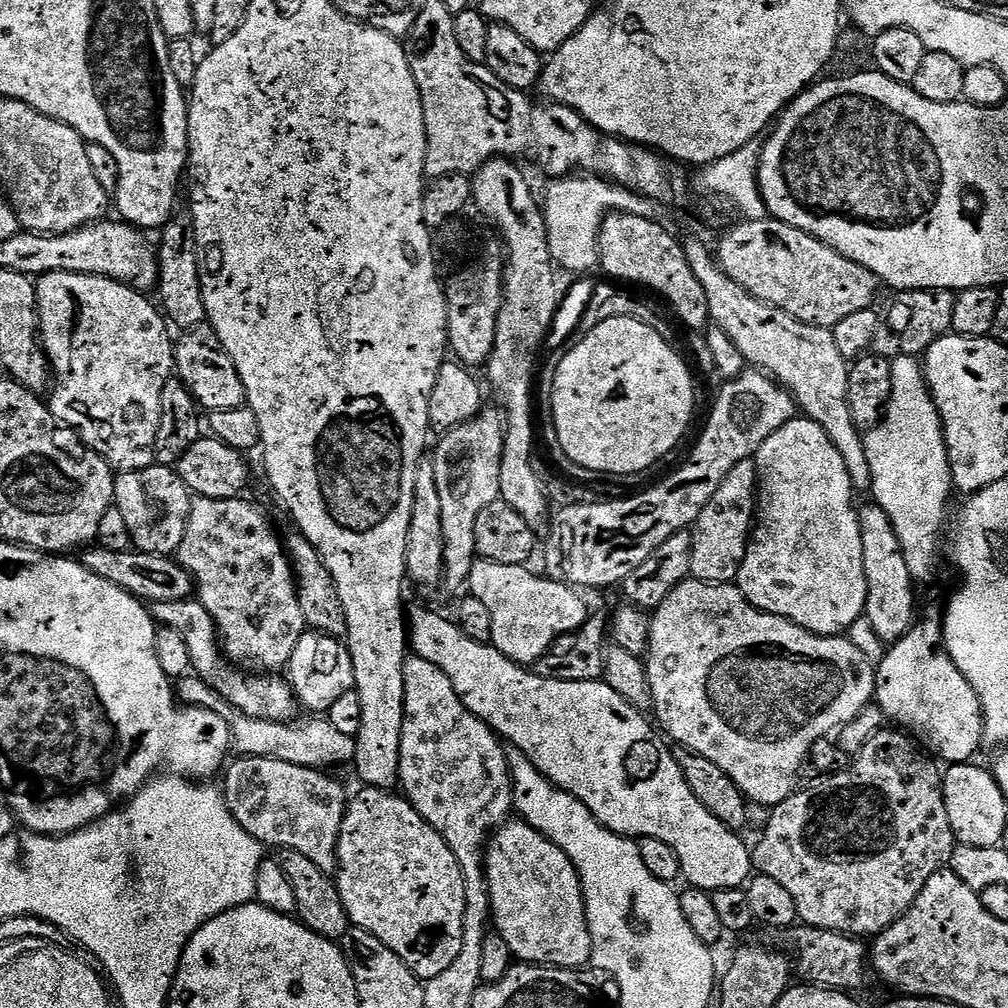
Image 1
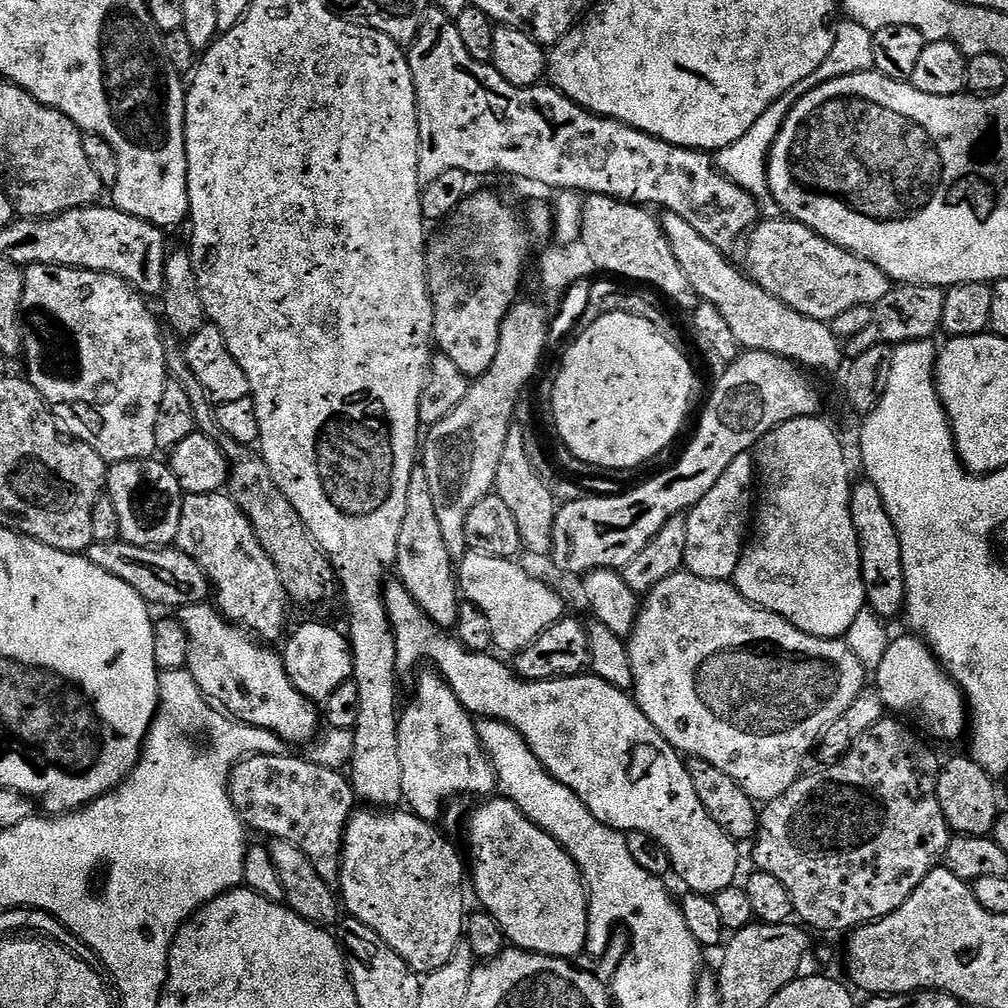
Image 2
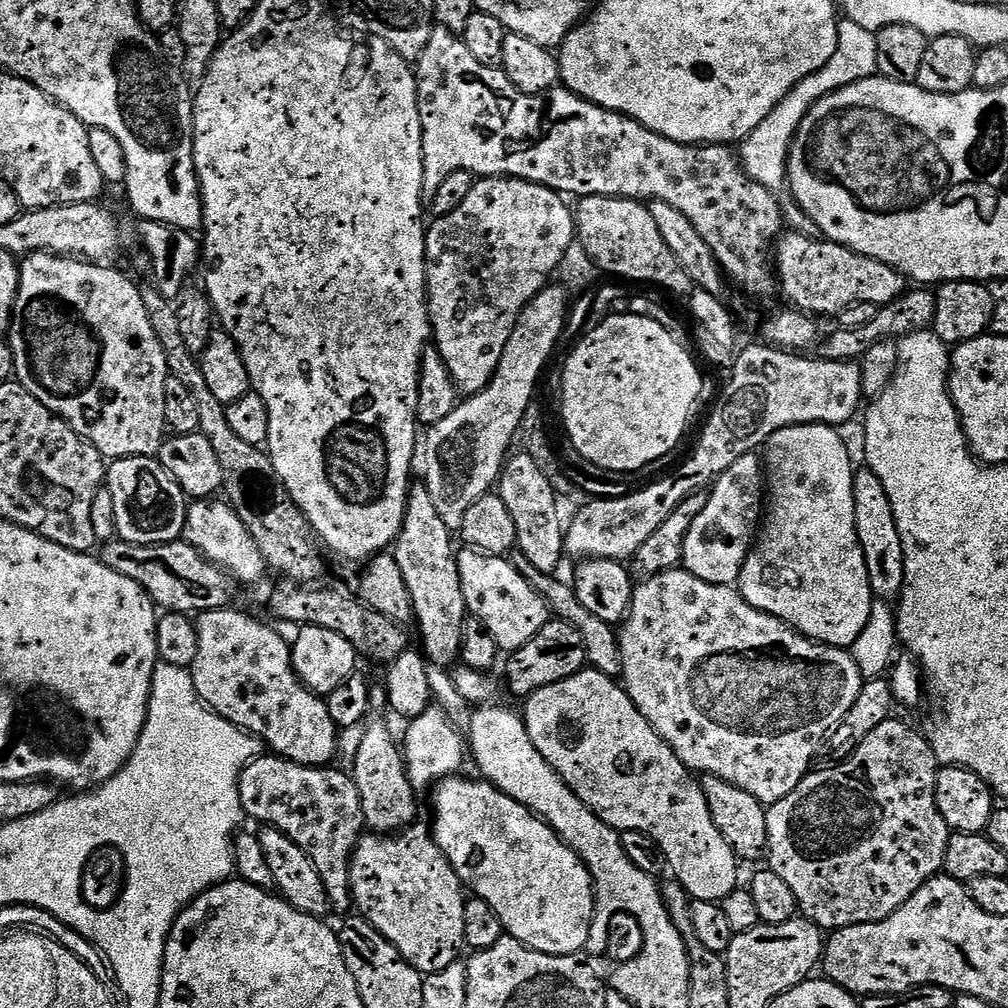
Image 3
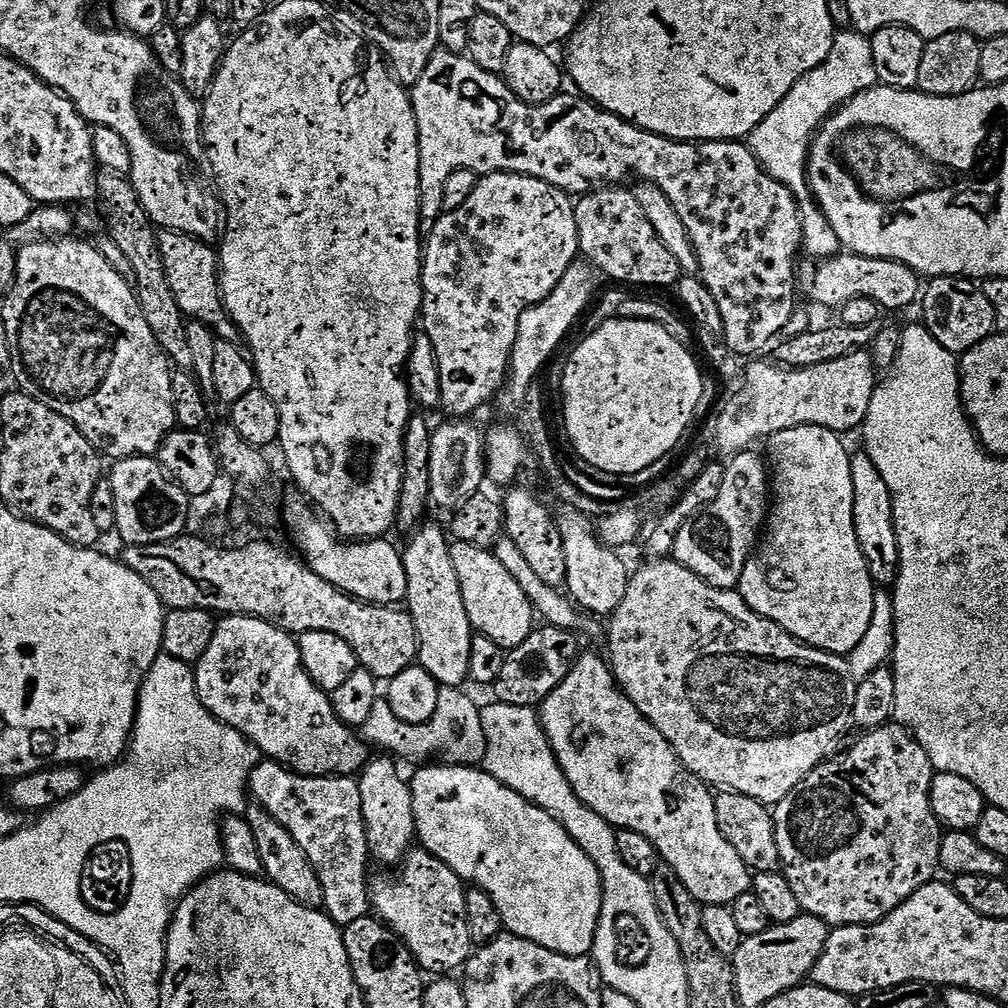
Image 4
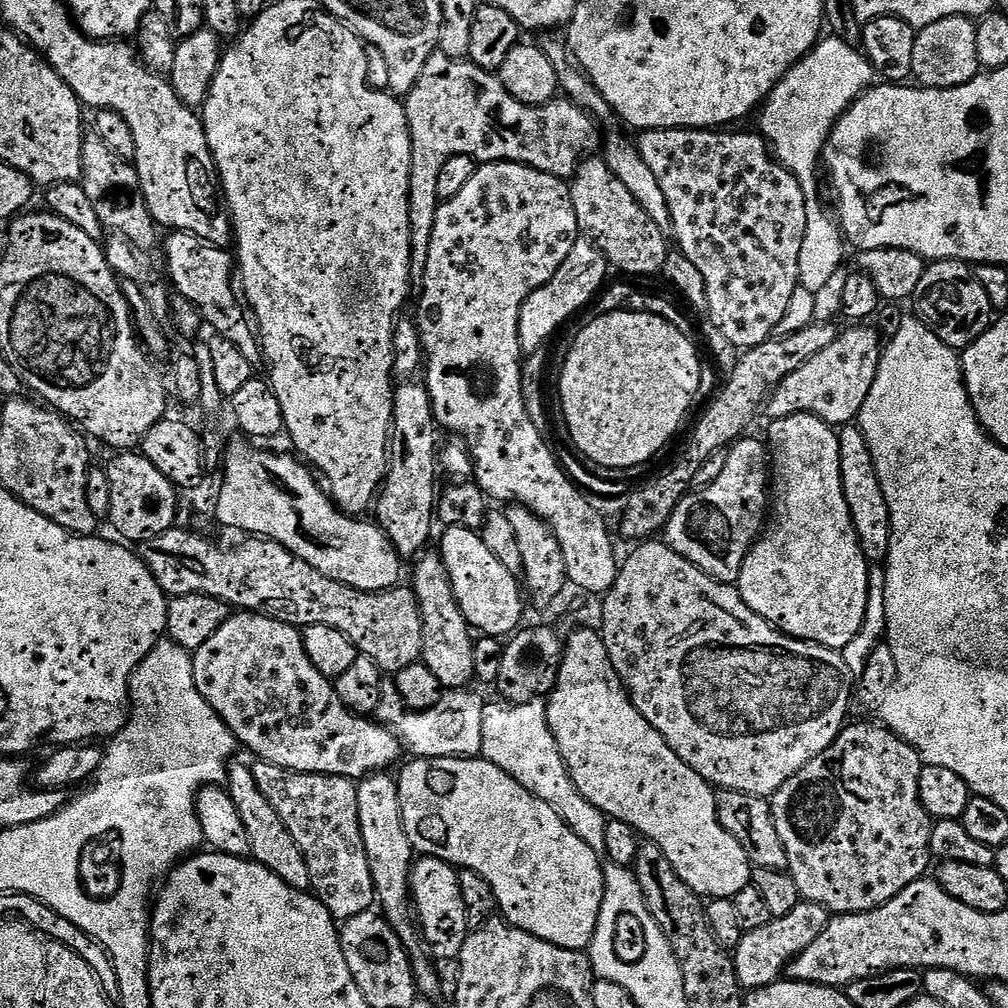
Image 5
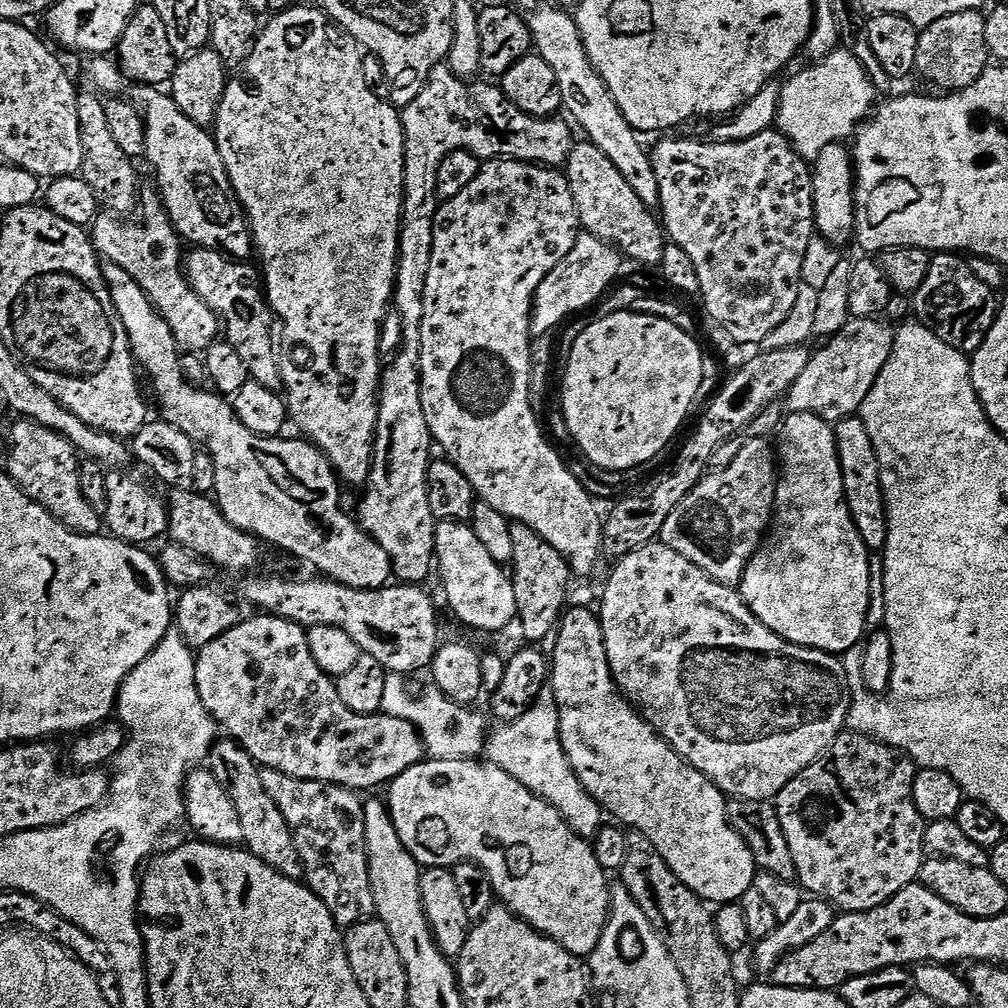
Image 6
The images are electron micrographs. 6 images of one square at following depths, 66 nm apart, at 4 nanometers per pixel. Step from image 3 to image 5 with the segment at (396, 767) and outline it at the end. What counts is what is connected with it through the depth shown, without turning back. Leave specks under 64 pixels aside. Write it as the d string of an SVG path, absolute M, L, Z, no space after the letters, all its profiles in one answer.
M377 774L359 781L356 793L360 807L358 820L362 826L362 842L366 846L366 858L370 862L370 874L374 878L379 907L382 909L384 919L396 931L398 938L404 943L404 949L408 951L419 995L436 996L440 992L440 976L436 973L437 965L430 959L418 931L417 921L414 919L412 902L414 853L410 838L406 834L406 826L402 822L400 786L393 777L392 780L390 777L388 774Z

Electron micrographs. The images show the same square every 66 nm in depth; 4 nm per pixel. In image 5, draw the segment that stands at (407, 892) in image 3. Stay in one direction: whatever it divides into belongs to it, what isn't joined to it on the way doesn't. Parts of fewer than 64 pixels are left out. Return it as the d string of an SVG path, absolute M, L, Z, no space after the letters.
M433 856L417 859L412 869L412 902L419 931L431 955L437 961L455 961L470 931L466 902L462 902L460 872Z

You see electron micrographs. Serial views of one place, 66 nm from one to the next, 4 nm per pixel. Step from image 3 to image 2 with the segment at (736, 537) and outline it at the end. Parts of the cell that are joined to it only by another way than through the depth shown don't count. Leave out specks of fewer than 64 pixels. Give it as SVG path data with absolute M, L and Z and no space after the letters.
M745 454L734 458L734 462L726 466L726 474L714 482L714 490L710 490L710 494L706 494L706 498L702 498L702 502L687 513L688 533L684 555L684 568L687 571L707 580L728 582L735 577L754 520L752 487L757 487L757 484L758 468L753 457Z

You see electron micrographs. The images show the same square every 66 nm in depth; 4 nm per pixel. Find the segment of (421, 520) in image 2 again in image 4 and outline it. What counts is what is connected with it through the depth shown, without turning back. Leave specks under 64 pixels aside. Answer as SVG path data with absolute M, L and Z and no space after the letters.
M421 523L411 533L412 541L406 546L403 545L402 548L406 566L406 582L408 583L406 608L412 613L412 621L416 627L418 664L428 671L440 686L448 690L459 689L463 685L463 680L467 681L470 677L470 646L474 633L470 618L466 614L466 602L462 602L462 594L458 586L458 573L454 570L452 544L446 532L446 537L444 537L444 532L438 525L428 523Z

